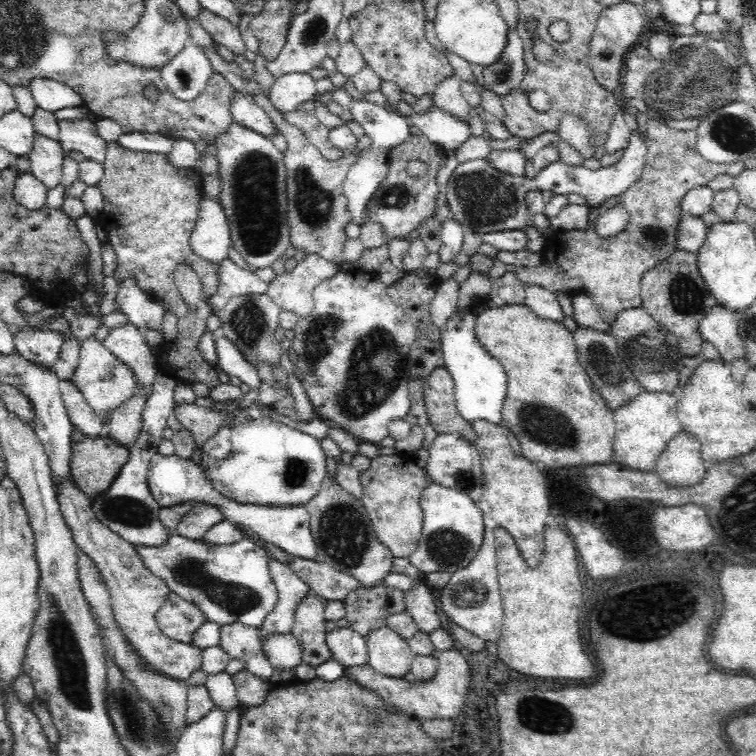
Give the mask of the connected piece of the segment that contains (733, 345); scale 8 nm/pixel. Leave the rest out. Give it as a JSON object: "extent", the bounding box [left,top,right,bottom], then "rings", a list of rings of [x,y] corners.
{"extent":[700,305,746,364],"rings":[[[720,305],[711,308],[700,320],[702,339],[712,342],[723,362],[727,364],[743,359],[746,354],[745,345],[739,334],[740,320],[739,311],[730,312]]]}

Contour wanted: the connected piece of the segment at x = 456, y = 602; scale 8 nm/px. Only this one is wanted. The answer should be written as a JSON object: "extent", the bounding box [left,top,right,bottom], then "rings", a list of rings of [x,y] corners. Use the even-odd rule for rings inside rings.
{"extent":[439,516,503,642],"rings":[[[484,516],[484,538],[480,550],[466,568],[456,571],[449,583],[439,590],[445,614],[458,626],[484,641],[496,642],[502,632],[503,605],[497,577],[497,547],[493,531],[499,527],[490,516]]]}

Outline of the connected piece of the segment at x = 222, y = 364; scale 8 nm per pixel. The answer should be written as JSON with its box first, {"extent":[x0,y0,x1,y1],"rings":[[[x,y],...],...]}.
{"extent":[213,327,262,391],"rings":[[[220,327],[213,333],[213,336],[218,367],[229,377],[237,376],[251,390],[257,391],[262,386],[257,368],[249,364],[238,351],[238,348],[234,346],[233,342],[224,337]]]}

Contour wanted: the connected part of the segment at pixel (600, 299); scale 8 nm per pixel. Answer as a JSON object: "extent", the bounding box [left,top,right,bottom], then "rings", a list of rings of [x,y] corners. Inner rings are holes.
{"extent":[515,117,744,325],"rings":[[[655,117],[648,119],[646,124],[645,141],[647,152],[644,160],[644,168],[640,178],[633,182],[618,196],[610,196],[600,206],[593,207],[589,211],[589,222],[584,232],[588,242],[585,245],[570,244],[564,241],[564,230],[556,230],[554,238],[546,237],[546,246],[541,255],[541,265],[531,268],[517,267],[515,273],[518,280],[524,284],[538,285],[546,288],[550,292],[561,292],[572,296],[572,294],[586,293],[592,297],[592,302],[600,311],[604,322],[611,325],[618,317],[618,313],[623,310],[642,307],[641,299],[641,280],[643,274],[653,269],[664,258],[668,258],[676,248],[677,232],[680,221],[684,216],[681,204],[686,193],[696,186],[706,186],[710,179],[718,174],[729,174],[737,177],[744,170],[744,161],[725,165],[708,162],[704,160],[696,148],[697,132],[696,130],[682,131],[666,127]],[[615,206],[622,206],[628,213],[628,222],[620,232],[614,236],[600,236],[595,229],[597,218],[607,210]]]}

